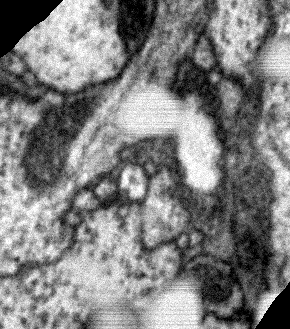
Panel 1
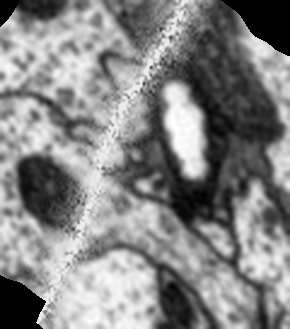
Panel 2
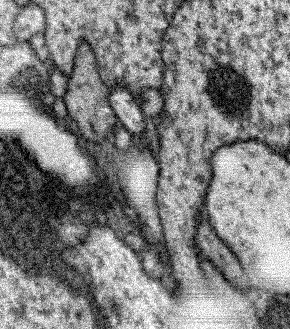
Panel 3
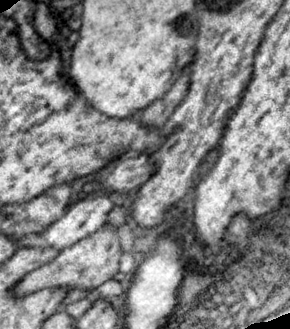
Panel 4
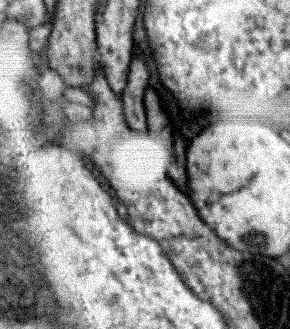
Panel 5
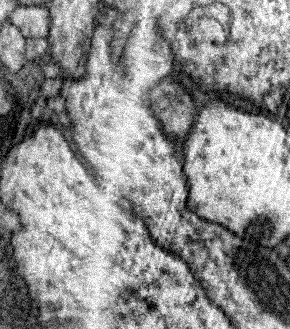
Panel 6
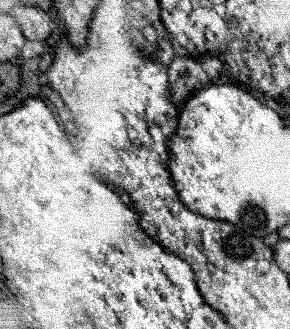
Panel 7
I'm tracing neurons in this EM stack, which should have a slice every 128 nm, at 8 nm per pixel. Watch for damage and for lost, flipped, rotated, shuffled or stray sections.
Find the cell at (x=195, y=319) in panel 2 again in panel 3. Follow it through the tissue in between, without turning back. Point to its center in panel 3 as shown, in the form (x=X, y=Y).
(x=209, y=244)

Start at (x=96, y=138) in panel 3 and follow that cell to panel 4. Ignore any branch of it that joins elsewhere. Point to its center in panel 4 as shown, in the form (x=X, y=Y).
(x=94, y=260)

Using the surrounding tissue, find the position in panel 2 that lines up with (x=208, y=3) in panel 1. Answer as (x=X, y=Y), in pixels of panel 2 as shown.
(x=260, y=300)

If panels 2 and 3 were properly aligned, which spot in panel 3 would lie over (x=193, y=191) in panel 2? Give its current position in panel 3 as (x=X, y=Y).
(x=129, y=218)

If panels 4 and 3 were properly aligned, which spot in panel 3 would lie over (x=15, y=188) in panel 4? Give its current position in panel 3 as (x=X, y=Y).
(x=176, y=36)

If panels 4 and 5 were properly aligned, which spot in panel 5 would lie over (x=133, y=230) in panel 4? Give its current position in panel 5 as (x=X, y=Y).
(x=87, y=120)

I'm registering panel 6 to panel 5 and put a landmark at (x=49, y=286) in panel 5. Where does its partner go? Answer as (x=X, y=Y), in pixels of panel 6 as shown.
(x=42, y=287)

